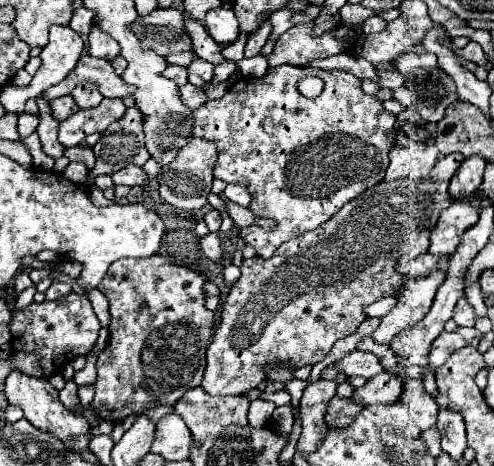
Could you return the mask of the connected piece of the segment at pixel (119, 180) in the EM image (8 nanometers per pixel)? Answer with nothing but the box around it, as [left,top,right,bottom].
[112,165,146,187]

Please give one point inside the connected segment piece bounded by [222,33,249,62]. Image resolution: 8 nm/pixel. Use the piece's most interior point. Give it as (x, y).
(235, 52)

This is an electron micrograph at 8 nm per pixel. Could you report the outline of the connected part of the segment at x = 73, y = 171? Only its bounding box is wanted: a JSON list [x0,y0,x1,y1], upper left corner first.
[62,161,88,183]

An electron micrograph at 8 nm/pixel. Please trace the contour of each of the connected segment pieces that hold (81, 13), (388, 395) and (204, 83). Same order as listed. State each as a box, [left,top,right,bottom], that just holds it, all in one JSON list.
[[69,7,94,36],[352,373,404,407],[188,59,214,87]]

